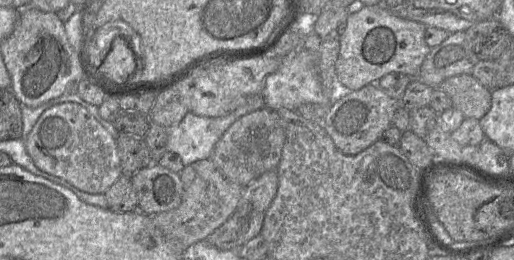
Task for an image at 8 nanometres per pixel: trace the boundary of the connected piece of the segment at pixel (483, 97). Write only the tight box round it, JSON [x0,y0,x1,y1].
[435,74,491,119]

